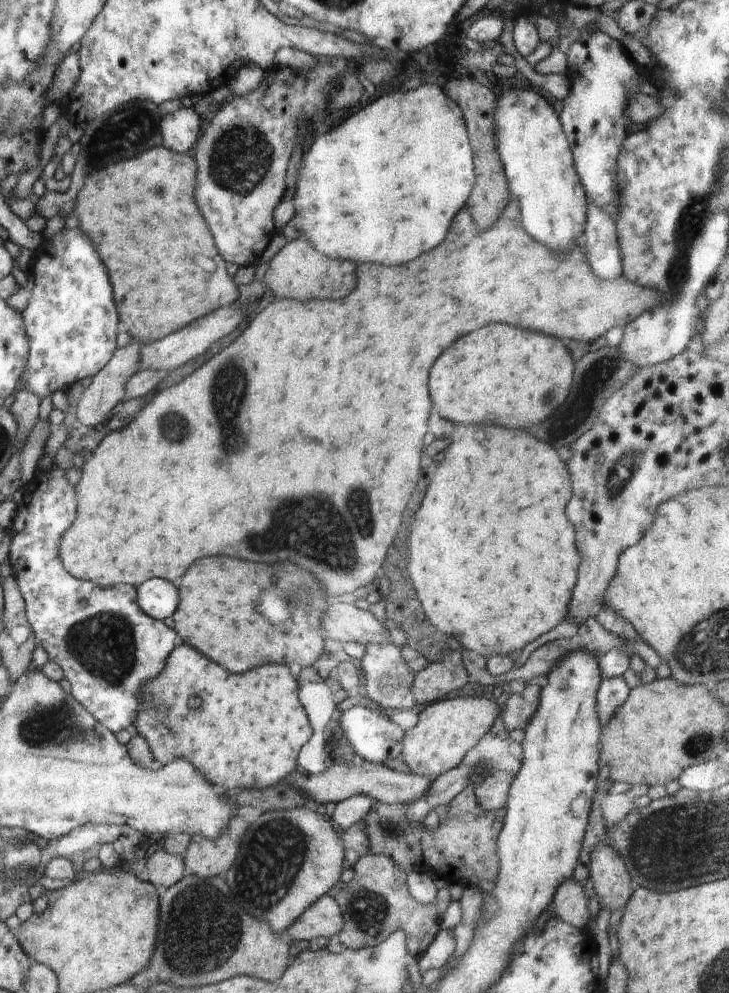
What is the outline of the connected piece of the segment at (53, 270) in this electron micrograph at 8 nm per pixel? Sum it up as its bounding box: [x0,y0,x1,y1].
[23,228,118,398]

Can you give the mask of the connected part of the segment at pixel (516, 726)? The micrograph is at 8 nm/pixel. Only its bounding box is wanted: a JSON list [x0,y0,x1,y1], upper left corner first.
[500,685,540,732]

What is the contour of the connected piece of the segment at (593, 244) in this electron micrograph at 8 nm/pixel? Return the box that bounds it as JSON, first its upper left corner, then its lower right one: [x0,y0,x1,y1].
[579,198,622,279]

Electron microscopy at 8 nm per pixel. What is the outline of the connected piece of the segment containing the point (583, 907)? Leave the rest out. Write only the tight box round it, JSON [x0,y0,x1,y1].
[552,879,590,929]

